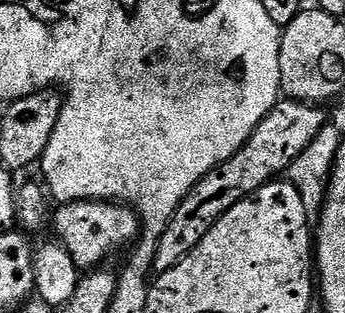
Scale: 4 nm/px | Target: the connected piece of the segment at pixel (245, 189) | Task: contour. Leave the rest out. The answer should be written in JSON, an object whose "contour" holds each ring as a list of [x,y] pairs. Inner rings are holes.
{"contour":[[[284,98],[275,104],[274,109],[257,125],[248,141],[229,161],[213,170],[200,181],[181,201],[173,213],[169,225],[158,235],[159,244],[155,254],[154,270],[162,273],[173,269],[209,233],[209,229],[237,201],[249,197],[266,183],[282,176],[287,168],[309,149],[309,145],[328,126],[329,119],[322,106],[314,103],[298,103],[295,99]]]}

